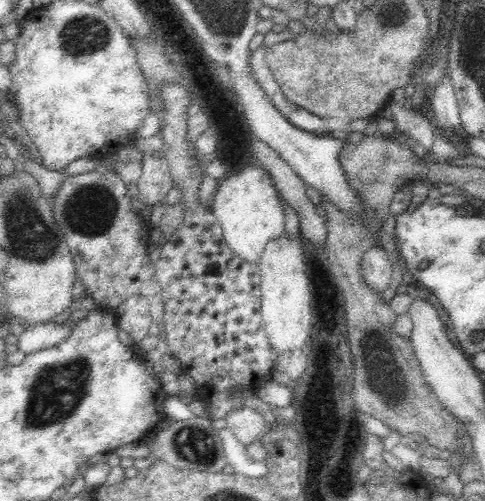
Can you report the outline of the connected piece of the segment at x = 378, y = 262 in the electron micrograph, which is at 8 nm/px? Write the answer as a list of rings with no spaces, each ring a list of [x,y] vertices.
[[[373,246],[363,254],[362,275],[374,293],[384,293],[391,284],[394,269],[382,246]]]

